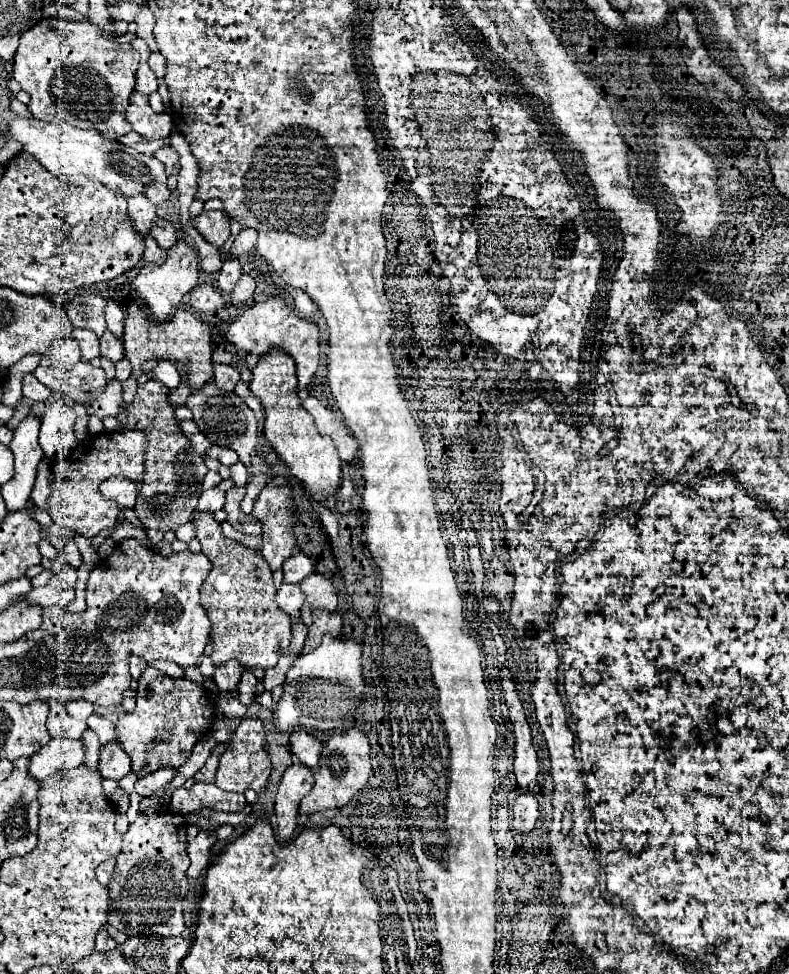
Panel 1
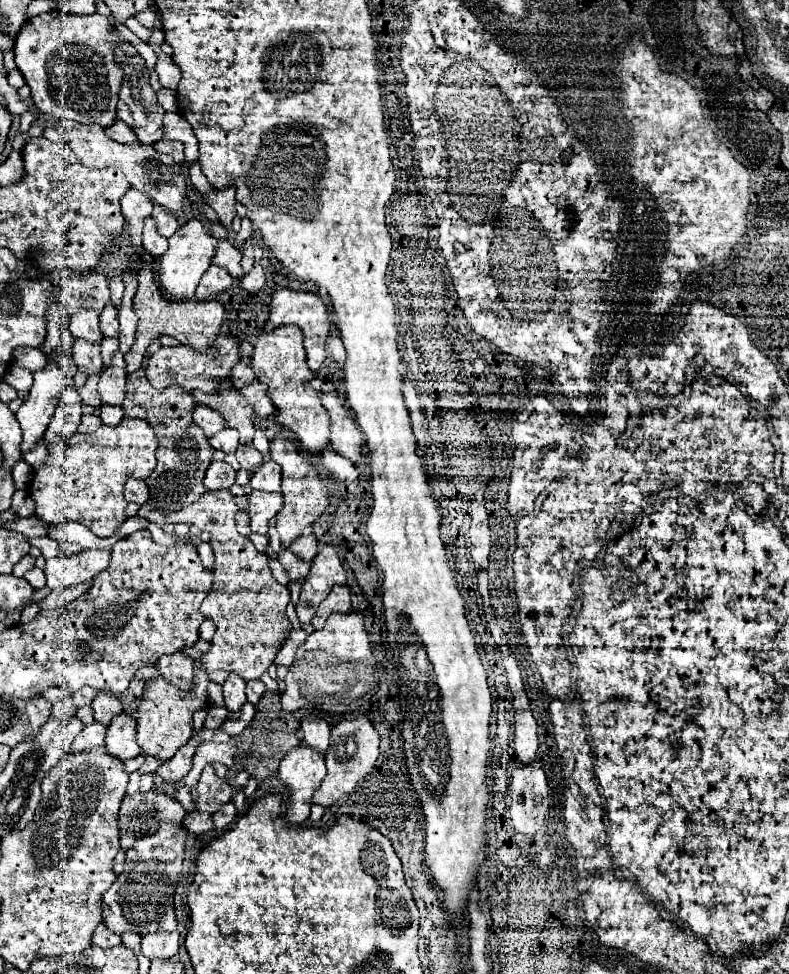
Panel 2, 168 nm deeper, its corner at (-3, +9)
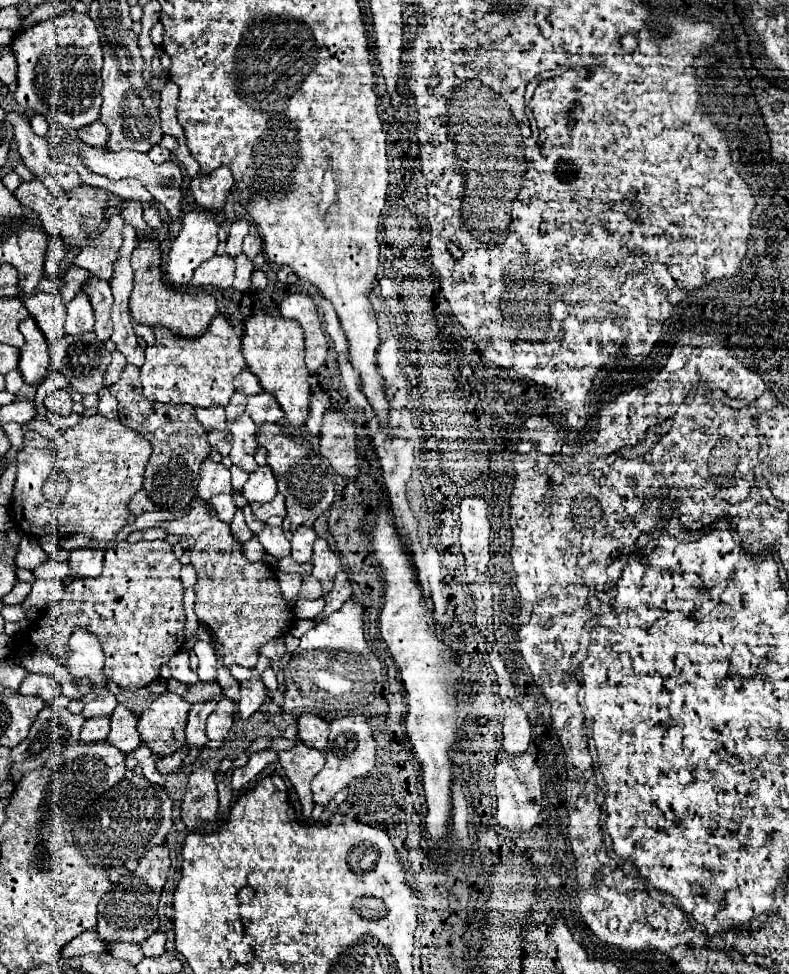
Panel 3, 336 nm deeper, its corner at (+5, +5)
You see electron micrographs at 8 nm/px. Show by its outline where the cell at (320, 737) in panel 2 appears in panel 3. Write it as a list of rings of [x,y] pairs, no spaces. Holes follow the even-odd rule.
[[[303,714],[297,720],[297,728],[299,728],[299,740],[311,748],[317,748],[319,752],[325,750],[327,746],[327,736],[329,736],[329,724],[315,716],[315,714]]]

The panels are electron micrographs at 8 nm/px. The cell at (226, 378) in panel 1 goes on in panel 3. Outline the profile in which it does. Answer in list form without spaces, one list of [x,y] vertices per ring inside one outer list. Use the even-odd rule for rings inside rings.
[[[243,370],[235,380],[233,380],[233,386],[235,386],[235,392],[241,392],[241,394],[257,394],[261,392],[261,384],[259,380],[249,372],[249,370]]]

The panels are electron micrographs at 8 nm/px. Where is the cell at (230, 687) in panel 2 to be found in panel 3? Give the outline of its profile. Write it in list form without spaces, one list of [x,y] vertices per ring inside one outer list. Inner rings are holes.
[[[223,696],[215,708],[215,712],[209,714],[207,718],[207,736],[211,740],[223,740],[233,724],[233,714],[235,714],[235,704],[227,696]]]

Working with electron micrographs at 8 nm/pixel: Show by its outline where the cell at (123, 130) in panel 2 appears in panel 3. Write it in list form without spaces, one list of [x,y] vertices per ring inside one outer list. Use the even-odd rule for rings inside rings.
[[[101,122],[89,124],[87,128],[79,128],[77,136],[85,142],[85,144],[95,144],[95,146],[105,146],[109,140],[109,132]]]

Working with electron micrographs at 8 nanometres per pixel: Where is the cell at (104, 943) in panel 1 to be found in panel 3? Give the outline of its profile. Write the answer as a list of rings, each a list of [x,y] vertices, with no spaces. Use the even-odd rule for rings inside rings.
[[[85,930],[83,934],[75,936],[61,952],[63,958],[73,958],[73,956],[83,956],[83,954],[103,954],[107,948],[105,944],[97,938],[95,930]]]

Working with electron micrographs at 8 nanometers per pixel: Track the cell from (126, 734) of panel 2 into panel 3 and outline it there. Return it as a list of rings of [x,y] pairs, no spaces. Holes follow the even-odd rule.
[[[119,704],[111,714],[111,732],[107,736],[107,742],[119,748],[123,754],[131,754],[141,744],[135,726],[137,726],[137,716],[129,708]]]

